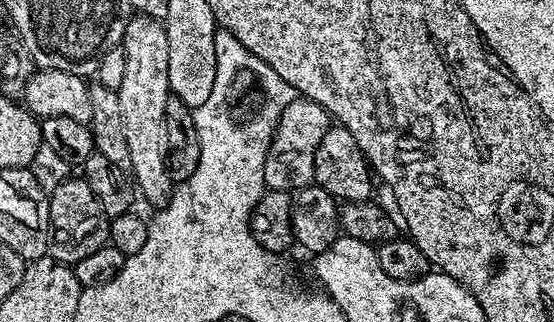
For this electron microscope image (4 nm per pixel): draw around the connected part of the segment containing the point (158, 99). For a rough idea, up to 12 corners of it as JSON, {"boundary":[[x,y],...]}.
{"boundary":[[132,16],[117,92],[129,173],[154,207],[173,192],[166,24]]}

